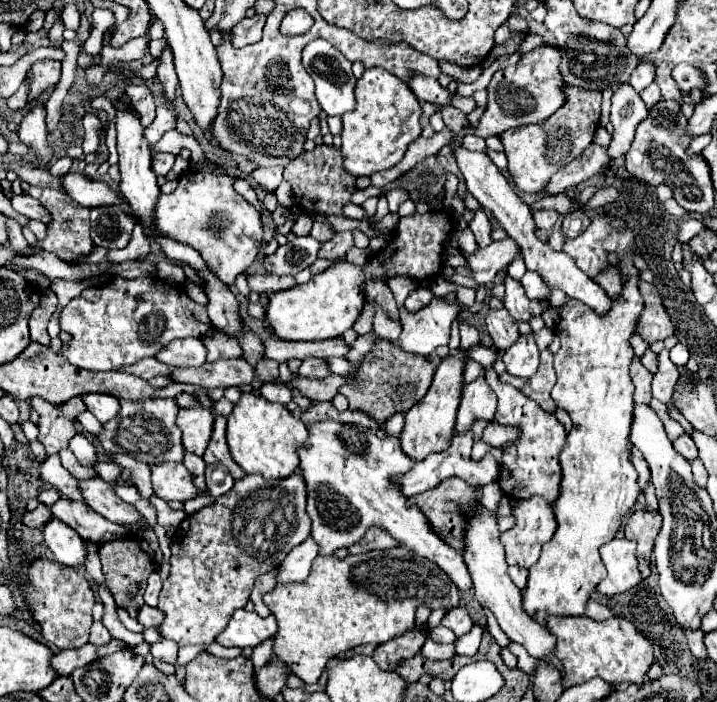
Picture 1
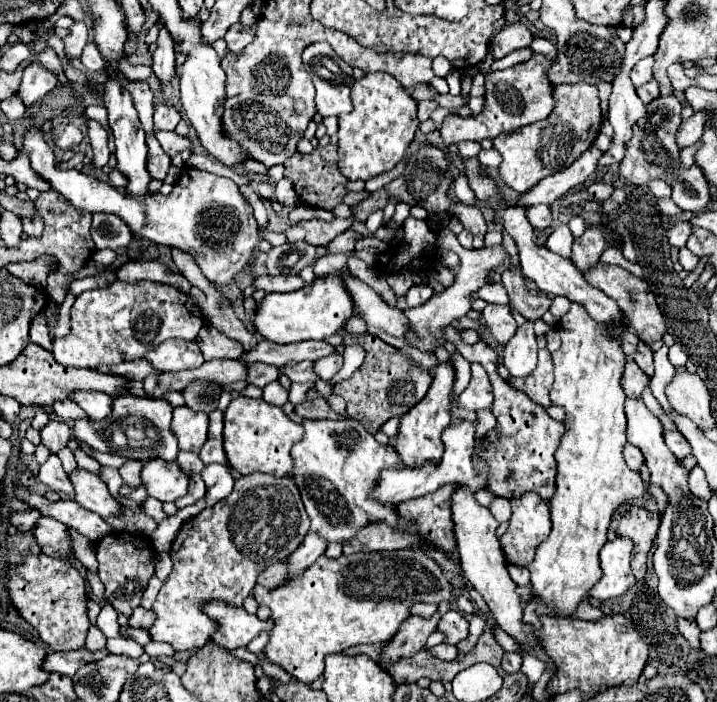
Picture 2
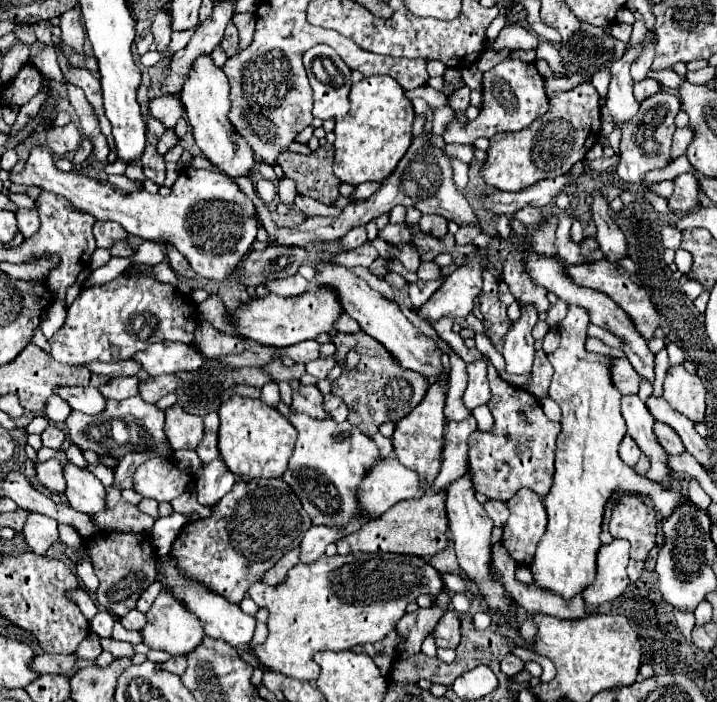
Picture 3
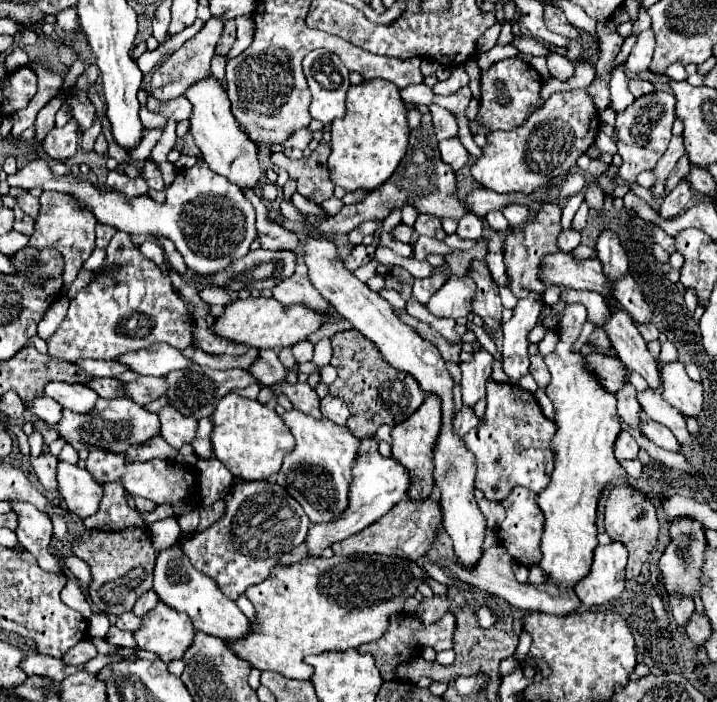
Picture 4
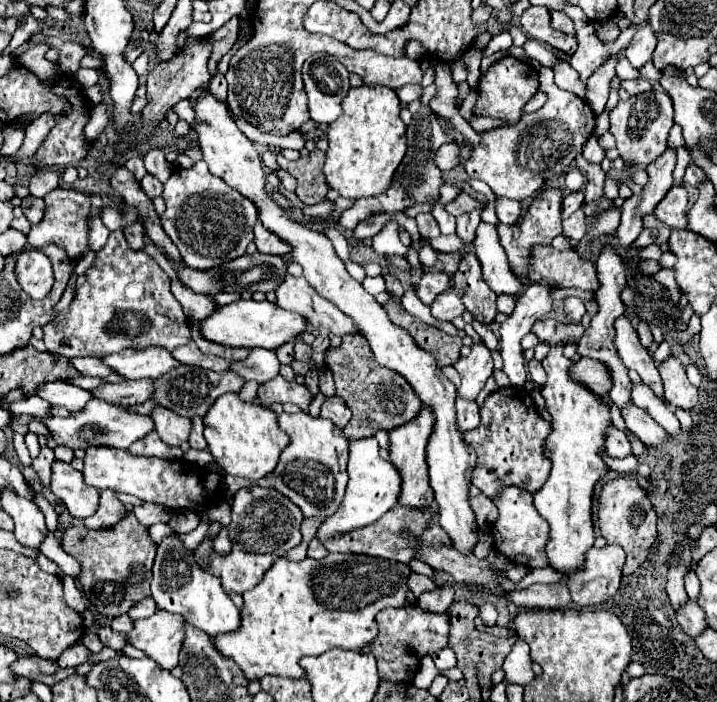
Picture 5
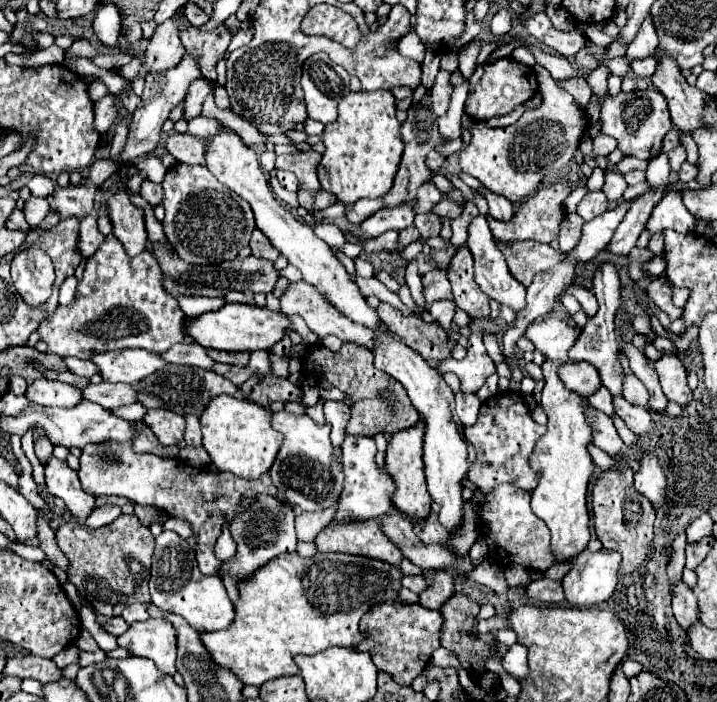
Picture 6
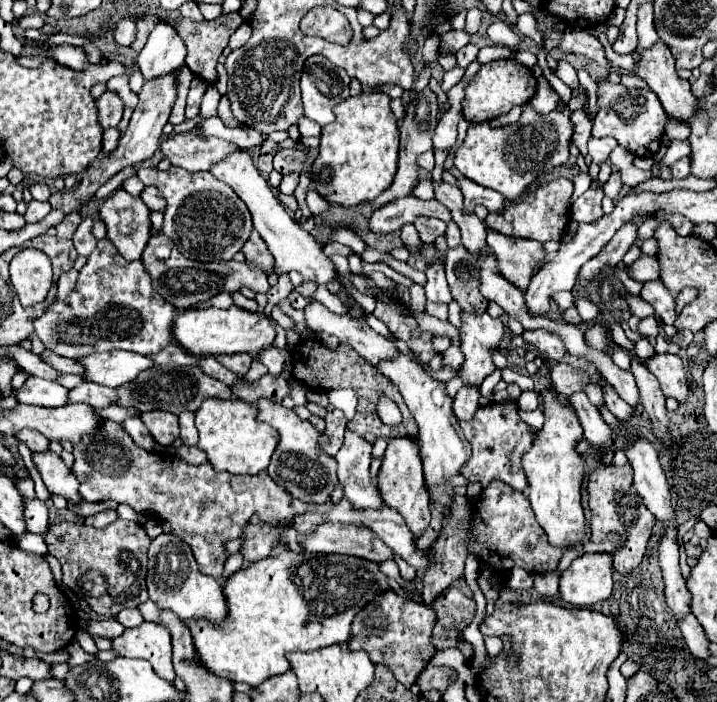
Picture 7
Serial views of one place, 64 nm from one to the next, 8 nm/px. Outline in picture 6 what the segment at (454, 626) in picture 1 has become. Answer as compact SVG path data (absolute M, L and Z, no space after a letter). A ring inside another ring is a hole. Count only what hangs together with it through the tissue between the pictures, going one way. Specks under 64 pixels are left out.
M382 602L382 606L374 606L374 610L368 610L358 626L362 626L366 638L354 650L370 652L376 668L388 672L402 686L410 686L412 680L430 662L432 652L440 648L442 614L438 610L422 608L420 604Z

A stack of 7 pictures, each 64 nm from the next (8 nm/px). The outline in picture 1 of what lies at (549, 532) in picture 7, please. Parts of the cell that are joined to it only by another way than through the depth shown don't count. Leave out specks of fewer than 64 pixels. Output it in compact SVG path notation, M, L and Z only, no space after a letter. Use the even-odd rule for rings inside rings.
M604 214L592 218L590 226L578 238L564 244L564 252L570 254L578 268L588 276L596 276L608 266L608 252L618 252L622 258L618 268L622 270L626 284L606 316L596 316L594 310L578 300L568 300L560 310L560 320L556 324L556 336L562 346L554 354L558 380L552 388L552 398L556 406L570 414L572 430L568 432L566 446L560 450L560 496L552 504L558 528L552 540L542 546L538 562L530 568L528 588L522 598L524 610L538 624L546 624L546 616L584 614L590 594L606 576L598 548L614 538L622 526L622 518L642 492L628 454L632 448L628 434L634 410L634 386L628 374L634 352L628 340L636 330L636 320L644 306L636 286L638 270L632 264L634 254L628 252L630 248L634 248L634 234L630 228L622 232L612 230Z

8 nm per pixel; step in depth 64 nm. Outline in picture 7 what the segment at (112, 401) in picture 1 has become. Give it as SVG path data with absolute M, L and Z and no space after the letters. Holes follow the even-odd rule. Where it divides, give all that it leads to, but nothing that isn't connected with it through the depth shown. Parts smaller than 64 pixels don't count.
M30 376L20 390L12 390L12 396L18 404L32 404L32 406L66 406L68 390L56 382Z

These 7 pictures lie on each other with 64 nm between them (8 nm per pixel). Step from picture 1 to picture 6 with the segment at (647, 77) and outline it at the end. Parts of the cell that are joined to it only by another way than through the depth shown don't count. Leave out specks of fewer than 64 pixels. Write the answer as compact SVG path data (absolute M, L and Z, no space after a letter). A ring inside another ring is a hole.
M646 16L636 38L634 38L634 42L626 48L626 56L634 58L634 60L642 60L646 56L652 56L656 46L658 46L658 36L656 36L654 24L652 24L652 18Z

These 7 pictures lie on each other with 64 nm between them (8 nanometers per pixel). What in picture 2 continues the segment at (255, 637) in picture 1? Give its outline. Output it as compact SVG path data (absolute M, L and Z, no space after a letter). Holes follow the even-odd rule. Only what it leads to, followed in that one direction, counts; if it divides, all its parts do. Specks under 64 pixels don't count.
M206 602L204 604L204 614L210 616L218 624L216 632L212 634L212 640L224 648L240 648L248 646L252 638L258 636L262 630L272 630L272 620L262 622L258 616L248 614L244 608L234 608L226 606L224 602Z

